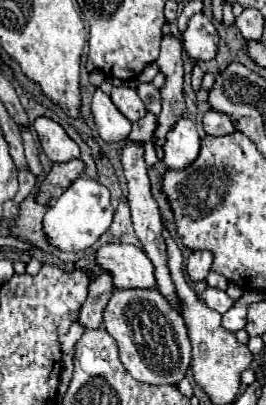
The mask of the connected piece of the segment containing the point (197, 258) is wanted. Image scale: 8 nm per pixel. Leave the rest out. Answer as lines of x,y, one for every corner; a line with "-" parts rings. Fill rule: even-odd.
208,250
192,252
190,258
188,258
188,264
186,264
186,272
188,272
190,280
192,280
192,282
204,280
204,278
208,276
208,272
210,272
212,260
214,260
214,256
212,256

